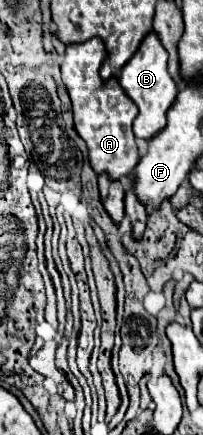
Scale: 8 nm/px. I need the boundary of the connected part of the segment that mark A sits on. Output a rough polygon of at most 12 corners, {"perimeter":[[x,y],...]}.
{"perimeter":[[101,38],[67,44],[63,84],[97,174],[133,172],[135,102]]}

